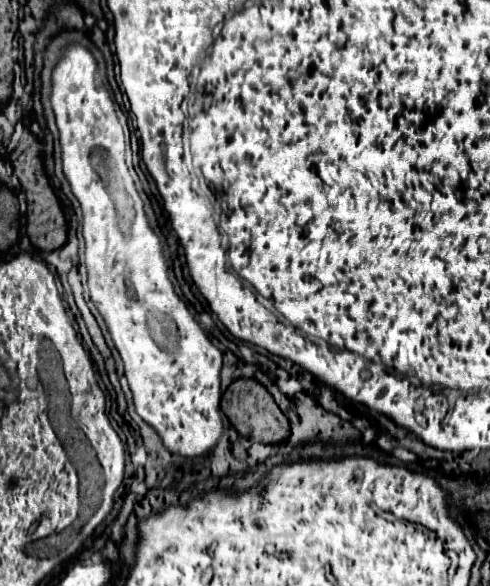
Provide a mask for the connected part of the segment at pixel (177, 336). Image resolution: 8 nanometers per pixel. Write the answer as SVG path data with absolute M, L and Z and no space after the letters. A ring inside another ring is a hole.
M72 42L70 46L76 46L76 54L72 52L72 48L62 50L66 54L60 54L58 62L52 68L50 104L56 116L58 132L62 136L62 172L68 184L72 184L72 192L78 198L84 214L82 236L86 242L84 256L88 268L90 298L102 314L114 346L120 352L138 416L144 418L146 424L156 428L168 452L174 452L182 458L200 458L210 454L224 434L220 416L222 354L216 346L212 346L212 342L206 338L202 328L188 312L186 304L176 296L174 286L168 278L160 240L146 220L142 200L124 164L124 132L116 116L115 103L104 86L96 86L98 62L94 54L80 42Z

